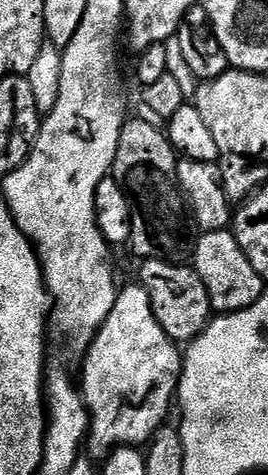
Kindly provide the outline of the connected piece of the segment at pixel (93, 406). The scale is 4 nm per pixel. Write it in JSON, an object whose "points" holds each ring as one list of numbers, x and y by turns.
{"points":[[142,287,135,288,121,288,117,292,114,307,110,315,106,315,106,323,97,331,82,362,84,408,88,410,90,418,90,436,86,445,93,449,93,454,108,455,121,447,140,447,151,442,157,429,165,424,164,416,171,405,173,408,178,393,182,368,181,346,162,329,162,323,152,310,148,292]]}

